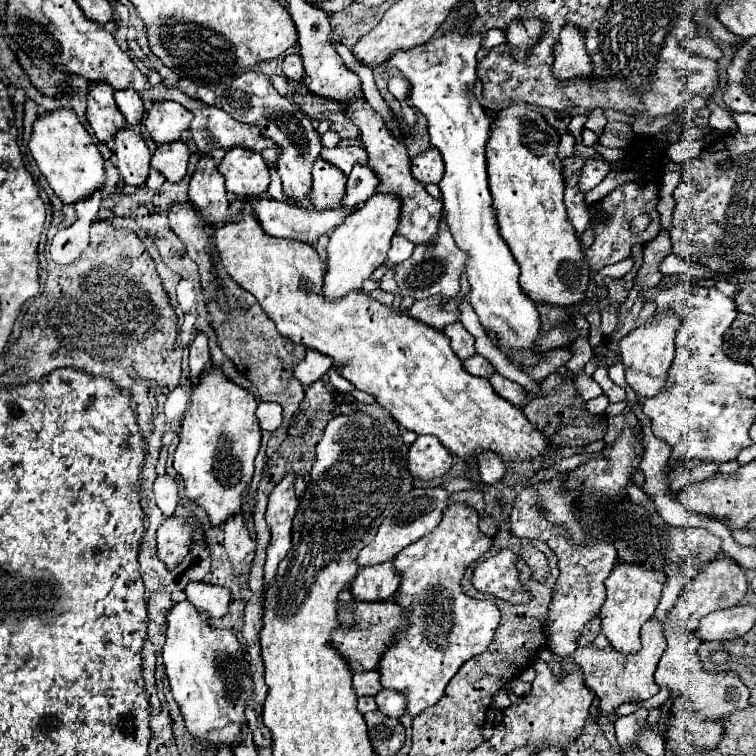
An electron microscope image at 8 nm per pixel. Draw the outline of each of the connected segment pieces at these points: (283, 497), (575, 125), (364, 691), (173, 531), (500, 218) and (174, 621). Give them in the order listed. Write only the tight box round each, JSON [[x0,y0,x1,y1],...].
[[263,475,299,585],[568,112,588,143],[353,671,381,697],[157,517,191,565],[487,101,589,305],[163,599,253,747]]

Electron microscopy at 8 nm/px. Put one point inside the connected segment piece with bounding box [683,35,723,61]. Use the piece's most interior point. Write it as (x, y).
(703, 46)

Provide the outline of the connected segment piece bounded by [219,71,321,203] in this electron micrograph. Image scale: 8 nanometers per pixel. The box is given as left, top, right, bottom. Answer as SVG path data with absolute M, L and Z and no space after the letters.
M247 71L237 77L231 87L221 95L219 105L233 119L259 127L261 135L277 145L277 173L283 181L285 195L297 203L309 199L313 185L311 169L321 151L321 137L315 131L313 121L307 119L299 109L295 109L287 97L279 95L267 75L257 71Z

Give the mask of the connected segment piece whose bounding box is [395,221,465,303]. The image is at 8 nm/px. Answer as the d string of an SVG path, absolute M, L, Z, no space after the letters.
M441 221L441 237L437 237L433 245L415 247L413 255L407 261L395 265L395 281L399 285L399 293L401 297L413 297L415 301L437 295L441 303L447 303L459 293L459 279L463 273L461 265L465 265L465 253L457 249L449 229L445 229L445 221Z

